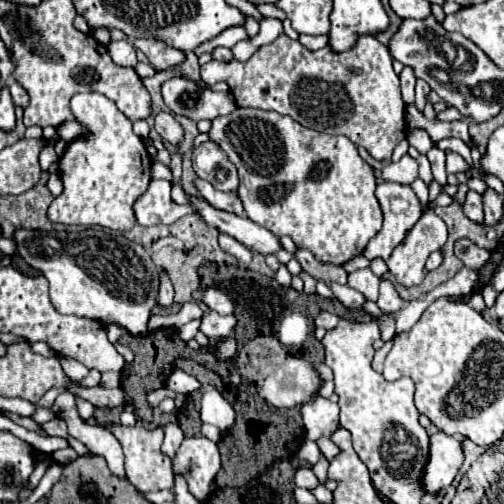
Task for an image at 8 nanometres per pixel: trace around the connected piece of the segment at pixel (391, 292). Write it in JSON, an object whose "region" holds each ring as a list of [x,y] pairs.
{"region":[[[382,279],[382,283],[380,283],[378,307],[380,307],[384,313],[390,313],[390,315],[394,315],[394,313],[398,313],[398,311],[402,309],[402,305],[404,305],[404,301],[402,301],[402,299],[400,299],[400,295],[396,293],[394,285],[392,285],[390,281]]]}

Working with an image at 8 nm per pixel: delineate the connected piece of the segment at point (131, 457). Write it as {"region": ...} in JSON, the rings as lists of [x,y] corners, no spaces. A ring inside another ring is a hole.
{"region":[[[128,403],[124,407],[126,411],[132,411],[136,415],[136,425],[120,425],[120,423],[108,423],[104,425],[104,429],[108,429],[110,433],[114,433],[114,437],[120,441],[124,457],[126,457],[126,475],[130,479],[130,483],[140,489],[140,491],[160,491],[160,489],[170,489],[174,485],[174,475],[172,475],[172,467],[170,467],[170,457],[166,457],[160,451],[162,445],[162,427],[156,429],[146,429],[144,427],[144,419],[138,417],[136,409],[132,403]]]}

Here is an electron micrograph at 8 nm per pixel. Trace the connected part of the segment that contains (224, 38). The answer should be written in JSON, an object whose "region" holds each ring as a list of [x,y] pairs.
{"region":[[[234,26],[226,31],[222,31],[218,37],[202,43],[198,49],[196,49],[196,55],[202,55],[202,53],[212,53],[216,47],[234,47],[238,41],[246,39],[248,37],[246,30],[243,26]]]}

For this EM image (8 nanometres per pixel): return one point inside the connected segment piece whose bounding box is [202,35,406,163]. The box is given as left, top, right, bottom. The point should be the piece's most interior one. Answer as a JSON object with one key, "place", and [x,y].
{"place":[357,94]}

